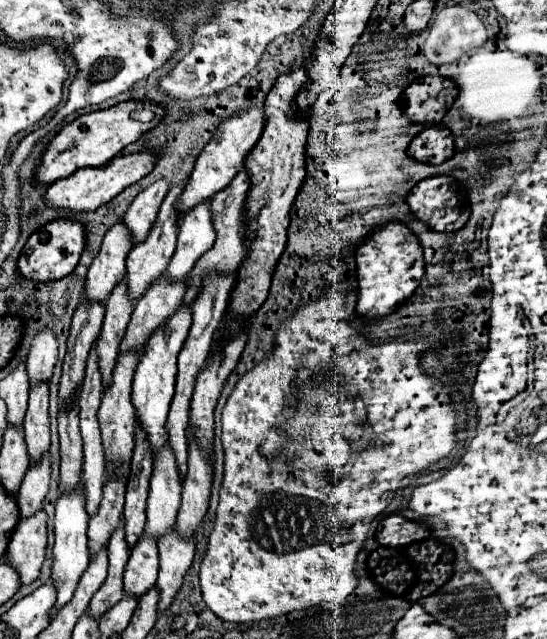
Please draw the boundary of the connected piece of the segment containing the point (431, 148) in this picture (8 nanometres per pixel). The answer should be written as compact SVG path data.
M443 125L423 129L407 147L407 155L411 159L427 165L441 165L453 155L453 151L453 135Z

